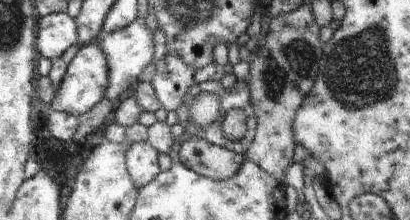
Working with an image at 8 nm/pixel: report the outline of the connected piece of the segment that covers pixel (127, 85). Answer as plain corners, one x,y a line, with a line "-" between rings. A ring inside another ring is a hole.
137,17
128,27
115,31
115,33
105,33
101,31
91,43
97,43
101,51
105,53
105,59
109,66
109,85
105,91
105,99
110,101
120,101
123,96
133,89
138,83
139,75
152,62
154,57
155,40
150,29
145,23
145,19

